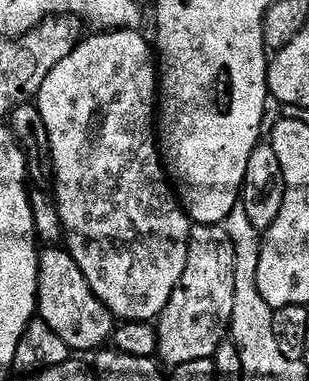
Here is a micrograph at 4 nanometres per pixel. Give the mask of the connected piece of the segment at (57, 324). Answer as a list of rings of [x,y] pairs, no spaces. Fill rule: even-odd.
[[[49,246],[41,252],[39,276],[37,282],[37,311],[39,319],[47,322],[63,342],[74,353],[96,353],[104,349],[113,339],[115,318],[99,298],[87,286],[87,278],[83,270],[71,258],[71,254],[61,246]]]

